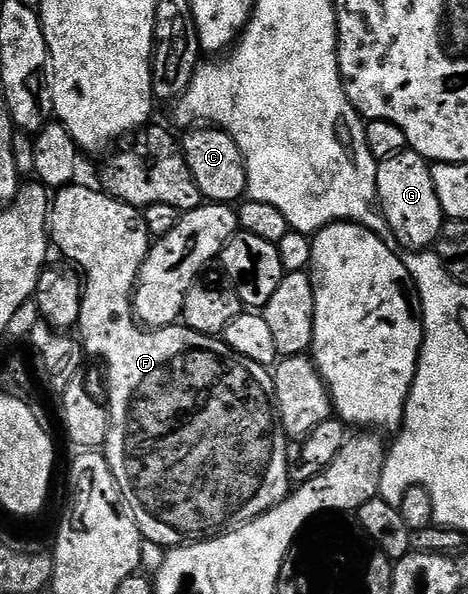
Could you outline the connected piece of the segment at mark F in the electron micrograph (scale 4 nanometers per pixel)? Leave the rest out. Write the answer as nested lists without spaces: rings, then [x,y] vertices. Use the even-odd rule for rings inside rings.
[[[73,183],[63,189],[55,190],[50,201],[50,241],[61,253],[65,262],[71,263],[82,274],[83,297],[78,324],[78,340],[89,358],[97,357],[104,364],[102,376],[108,390],[108,438],[102,446],[102,452],[110,463],[110,471],[136,516],[140,535],[146,541],[153,541],[165,547],[187,545],[194,541],[202,541],[217,536],[229,527],[253,521],[258,515],[270,511],[278,503],[282,503],[290,492],[288,475],[289,438],[285,437],[280,425],[280,414],[276,412],[276,392],[272,382],[269,366],[254,363],[254,359],[246,359],[246,355],[238,355],[219,336],[207,337],[189,329],[183,323],[167,325],[161,329],[141,327],[132,312],[132,292],[136,289],[136,280],[140,274],[142,263],[150,248],[150,234],[144,222],[143,212],[135,205],[120,201],[103,188],[91,189],[88,185]]]

